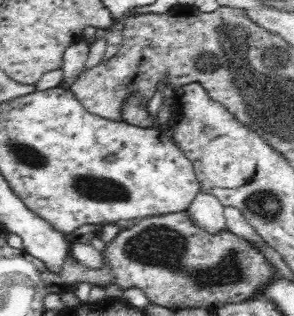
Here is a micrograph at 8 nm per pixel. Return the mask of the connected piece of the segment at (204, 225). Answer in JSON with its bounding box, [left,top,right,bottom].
[188,193,230,235]

